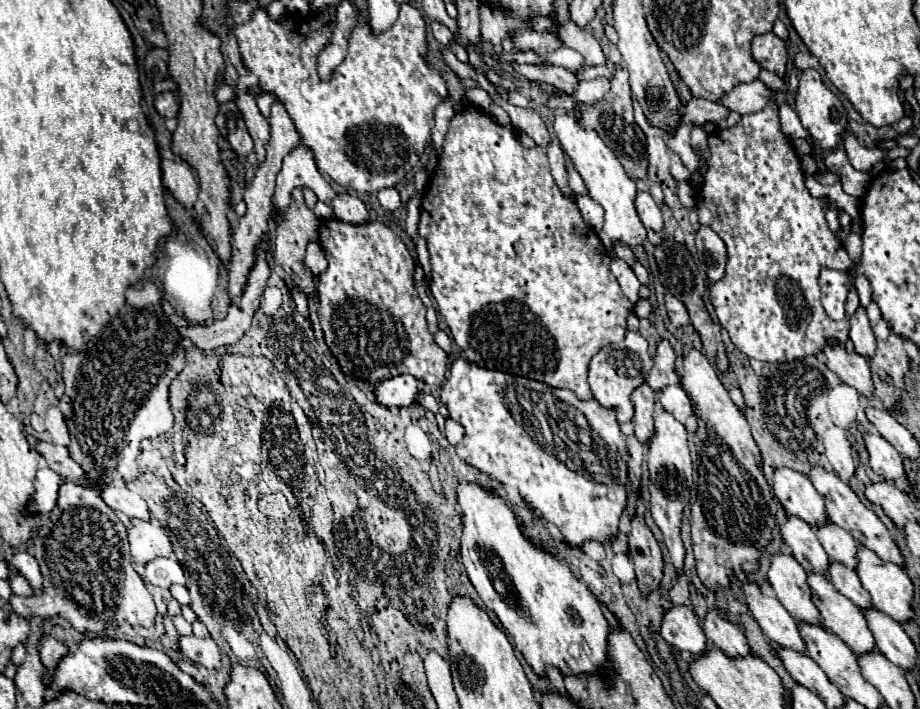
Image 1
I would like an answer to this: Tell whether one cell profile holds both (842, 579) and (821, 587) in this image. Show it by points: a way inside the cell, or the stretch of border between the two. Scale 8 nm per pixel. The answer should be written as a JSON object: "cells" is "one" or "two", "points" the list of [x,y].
{"cells":"two","points":[[826,574],[838,592],[852,600],[858,608],[863,609]]}

